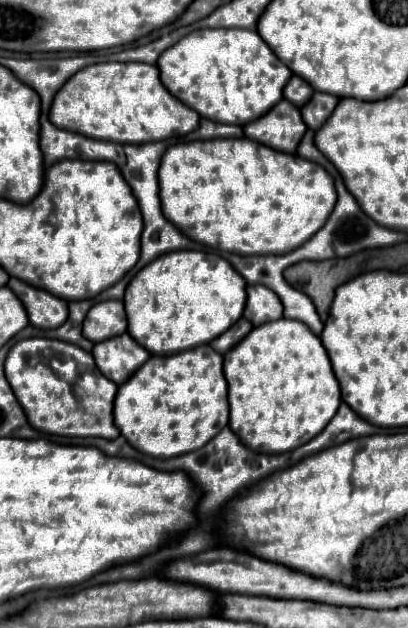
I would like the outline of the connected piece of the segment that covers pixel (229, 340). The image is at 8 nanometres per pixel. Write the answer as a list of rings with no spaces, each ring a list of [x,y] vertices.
[[[242,317],[242,319],[236,321],[226,333],[222,333],[220,337],[216,337],[210,345],[214,347],[214,351],[226,353],[226,351],[232,349],[238,341],[242,341],[242,337],[246,337],[246,333],[250,333],[250,329],[252,329],[252,323]]]

